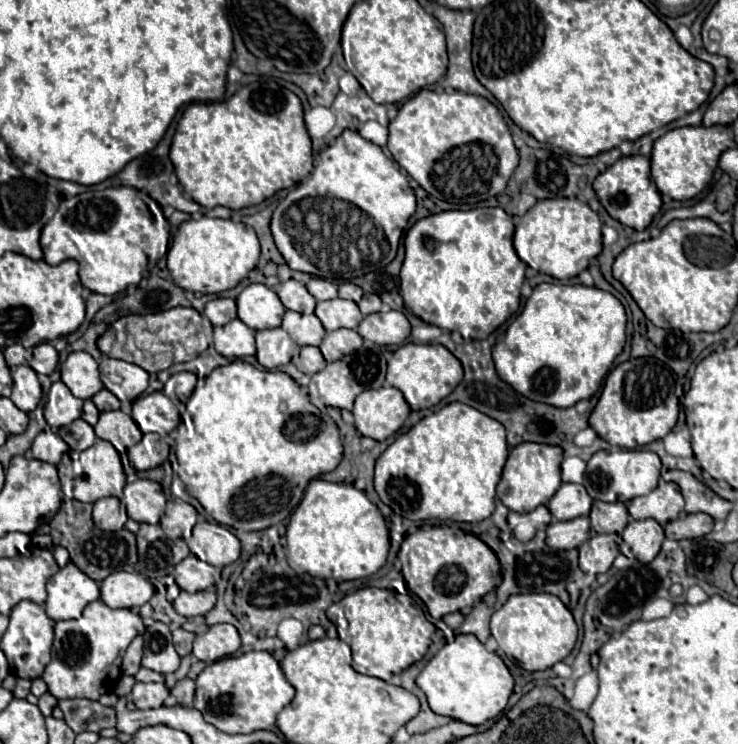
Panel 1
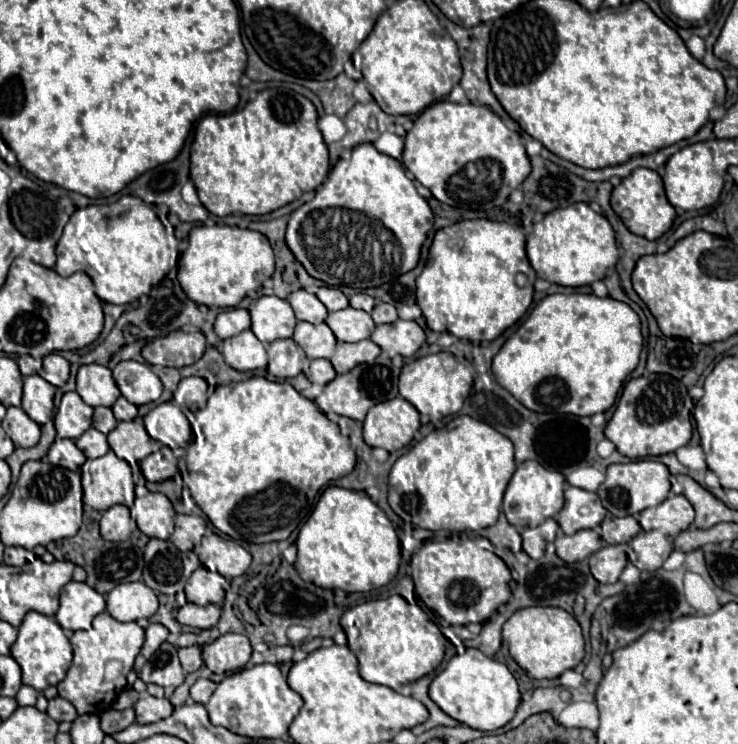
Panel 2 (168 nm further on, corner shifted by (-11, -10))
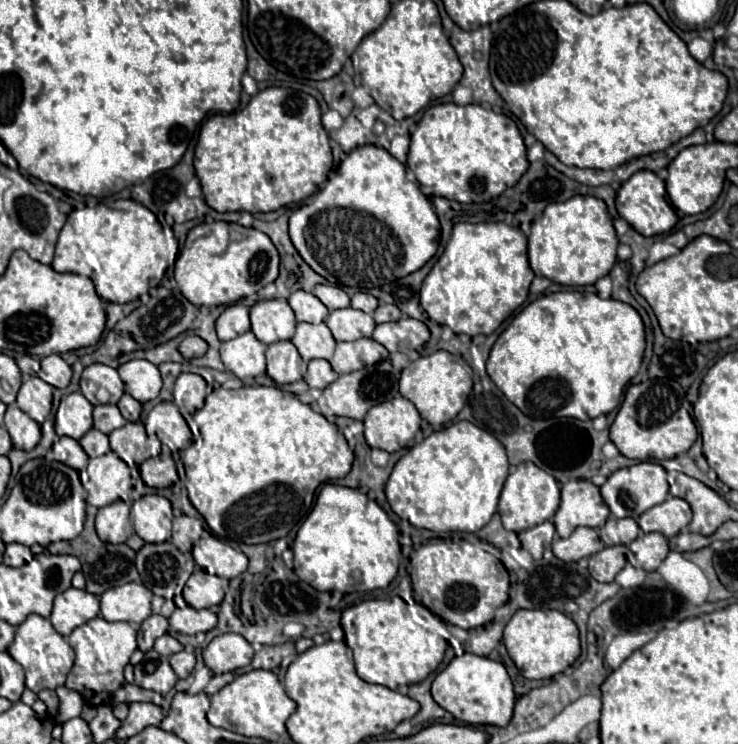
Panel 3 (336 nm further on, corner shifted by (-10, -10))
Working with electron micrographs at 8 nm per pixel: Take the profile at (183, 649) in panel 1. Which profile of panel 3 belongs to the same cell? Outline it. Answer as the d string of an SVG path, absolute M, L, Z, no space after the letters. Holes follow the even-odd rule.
M182 650L182 652L170 656L170 666L178 674L178 678L188 678L196 666L196 656L192 650Z

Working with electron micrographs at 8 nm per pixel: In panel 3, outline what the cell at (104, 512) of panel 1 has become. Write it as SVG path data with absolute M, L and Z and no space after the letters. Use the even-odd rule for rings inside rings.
M118 500L100 508L96 514L96 532L100 540L106 540L110 544L126 542L130 534L134 534L130 520L130 506Z

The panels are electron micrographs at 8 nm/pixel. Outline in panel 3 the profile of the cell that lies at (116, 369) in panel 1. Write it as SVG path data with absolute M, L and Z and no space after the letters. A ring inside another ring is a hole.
M130 360L118 368L118 374L124 382L124 392L138 402L154 400L162 388L160 372L148 360Z

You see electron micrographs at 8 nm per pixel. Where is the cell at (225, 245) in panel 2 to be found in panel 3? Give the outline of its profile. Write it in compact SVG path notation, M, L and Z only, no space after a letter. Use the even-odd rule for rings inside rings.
M212 222L198 224L188 232L184 250L176 260L174 277L172 269L167 274L172 288L178 282L180 292L194 306L226 306L274 282L278 266L278 250L264 232L237 223Z

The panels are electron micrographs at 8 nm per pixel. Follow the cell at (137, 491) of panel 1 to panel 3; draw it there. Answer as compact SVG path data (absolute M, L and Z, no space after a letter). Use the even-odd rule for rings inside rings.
M148 494L132 504L132 522L144 542L166 542L172 532L172 506L164 496Z

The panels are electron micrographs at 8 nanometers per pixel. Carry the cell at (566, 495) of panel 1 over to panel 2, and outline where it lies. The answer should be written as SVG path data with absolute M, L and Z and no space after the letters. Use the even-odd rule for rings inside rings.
M567 486L565 488L565 506L557 514L557 524L565 534L575 534L577 530L597 530L603 522L607 510L603 508L595 492L583 488Z

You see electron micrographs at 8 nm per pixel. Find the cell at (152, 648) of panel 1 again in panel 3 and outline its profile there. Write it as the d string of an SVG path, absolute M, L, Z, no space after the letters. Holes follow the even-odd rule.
M156 650L144 654L142 662L134 668L134 678L138 686L160 694L168 694L178 682L178 676L170 666L168 656L162 656Z

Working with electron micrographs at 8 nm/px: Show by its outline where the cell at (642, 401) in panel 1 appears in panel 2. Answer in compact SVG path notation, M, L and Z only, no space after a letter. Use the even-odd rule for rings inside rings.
M649 374L633 378L623 388L615 414L605 426L605 436L627 458L649 458L669 454L681 446L687 446L691 440L691 408L693 402L683 382L667 374Z

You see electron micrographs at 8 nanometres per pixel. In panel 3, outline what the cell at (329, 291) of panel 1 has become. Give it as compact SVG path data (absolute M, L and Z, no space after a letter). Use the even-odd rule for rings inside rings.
M318 284L312 294L332 312L332 310L338 310L338 308L348 308L350 306L350 298L348 294L338 288L338 286L326 286L326 284Z

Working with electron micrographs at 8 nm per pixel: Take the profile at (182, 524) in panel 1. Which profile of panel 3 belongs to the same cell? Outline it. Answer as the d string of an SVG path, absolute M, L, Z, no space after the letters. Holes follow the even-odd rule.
M178 516L178 518L174 518L174 532L172 532L170 540L180 552L190 552L202 532L204 532L204 526L198 518Z

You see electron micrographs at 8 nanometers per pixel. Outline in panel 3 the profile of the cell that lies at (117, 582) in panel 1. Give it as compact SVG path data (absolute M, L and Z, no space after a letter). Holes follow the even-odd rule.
M128 582L116 588L108 588L100 596L100 612L104 620L116 622L136 622L142 624L152 612L150 612L150 602L152 602L152 592L138 582Z

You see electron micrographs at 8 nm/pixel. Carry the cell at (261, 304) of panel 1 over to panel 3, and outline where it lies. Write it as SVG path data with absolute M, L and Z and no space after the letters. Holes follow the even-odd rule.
M260 300L250 308L250 322L254 336L264 342L290 340L294 336L296 318L286 300Z

